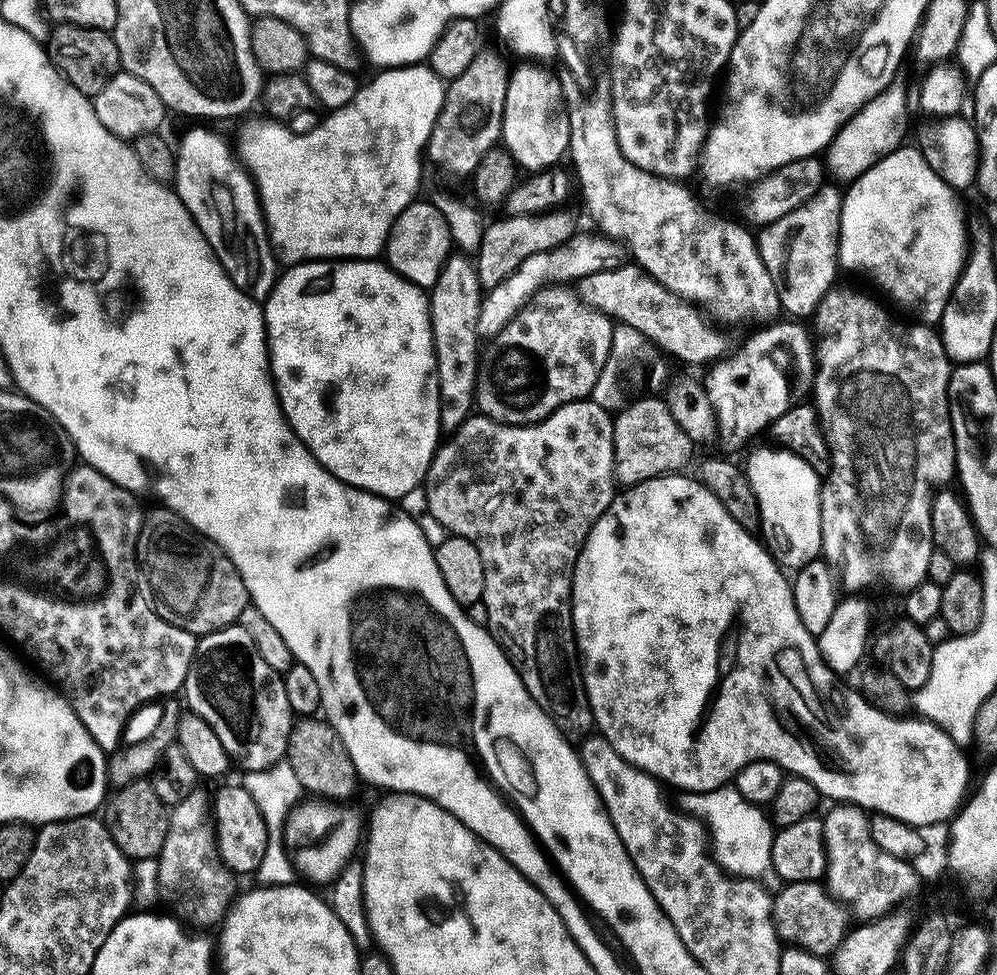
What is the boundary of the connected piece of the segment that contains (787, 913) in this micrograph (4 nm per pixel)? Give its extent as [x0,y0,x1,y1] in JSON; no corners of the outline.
[772,880,850,958]

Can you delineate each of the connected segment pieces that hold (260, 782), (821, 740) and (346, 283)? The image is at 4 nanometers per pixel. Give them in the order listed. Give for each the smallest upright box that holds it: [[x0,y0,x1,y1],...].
[[242,762,302,886],[572,474,970,826],[262,258,442,502]]

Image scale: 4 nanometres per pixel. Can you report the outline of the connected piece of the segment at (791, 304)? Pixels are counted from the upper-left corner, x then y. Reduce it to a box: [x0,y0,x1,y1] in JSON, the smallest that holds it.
[758,182,842,318]

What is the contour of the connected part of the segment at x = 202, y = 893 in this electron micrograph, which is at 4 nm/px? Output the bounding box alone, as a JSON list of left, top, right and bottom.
[156,787,233,917]

